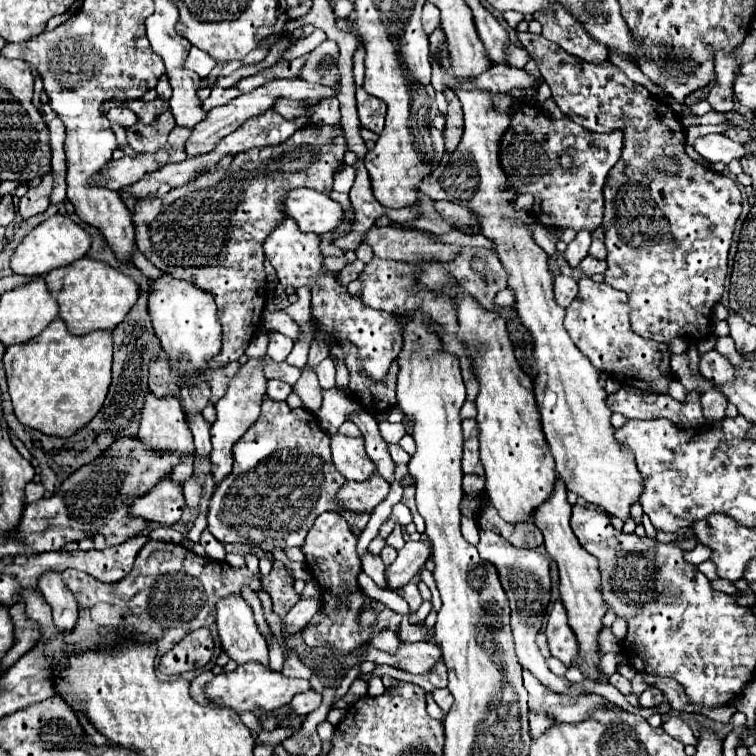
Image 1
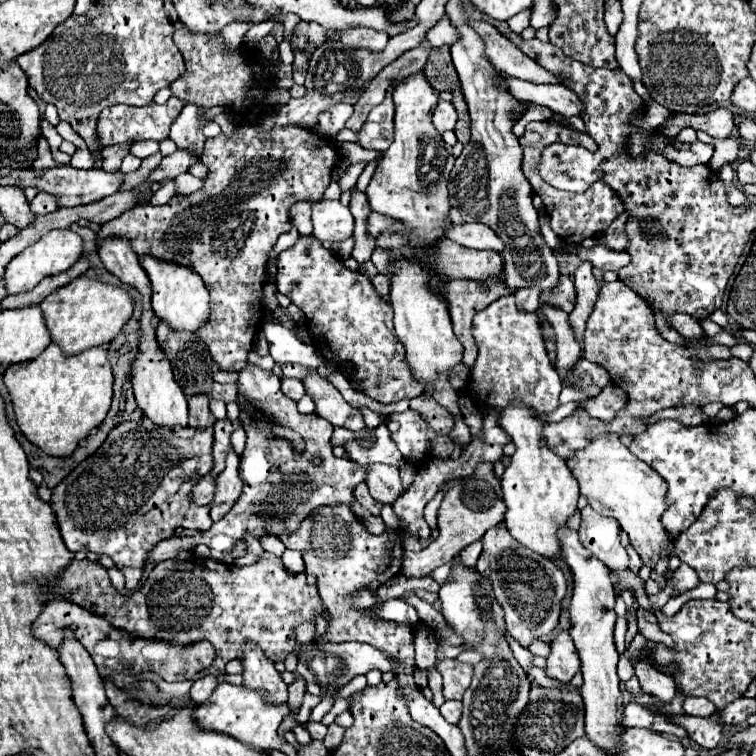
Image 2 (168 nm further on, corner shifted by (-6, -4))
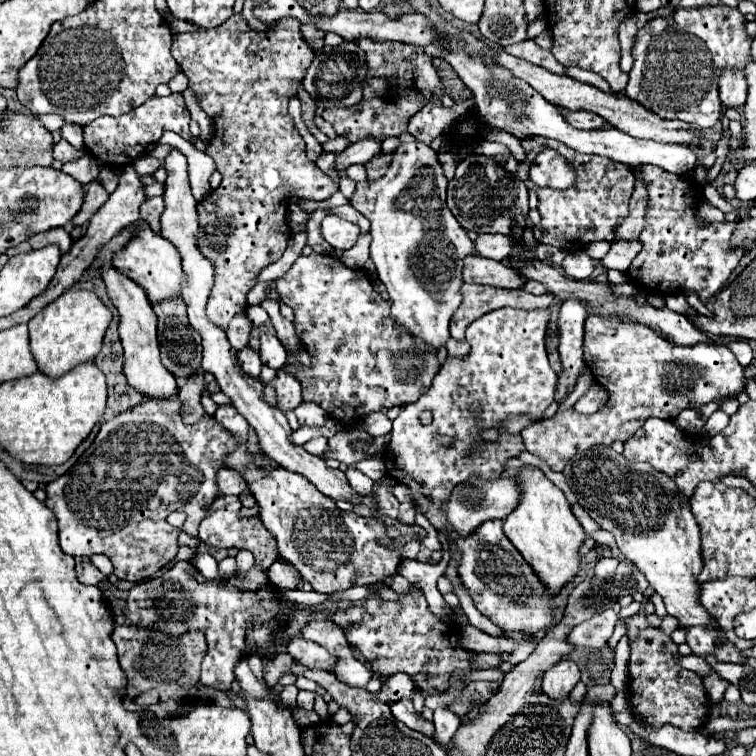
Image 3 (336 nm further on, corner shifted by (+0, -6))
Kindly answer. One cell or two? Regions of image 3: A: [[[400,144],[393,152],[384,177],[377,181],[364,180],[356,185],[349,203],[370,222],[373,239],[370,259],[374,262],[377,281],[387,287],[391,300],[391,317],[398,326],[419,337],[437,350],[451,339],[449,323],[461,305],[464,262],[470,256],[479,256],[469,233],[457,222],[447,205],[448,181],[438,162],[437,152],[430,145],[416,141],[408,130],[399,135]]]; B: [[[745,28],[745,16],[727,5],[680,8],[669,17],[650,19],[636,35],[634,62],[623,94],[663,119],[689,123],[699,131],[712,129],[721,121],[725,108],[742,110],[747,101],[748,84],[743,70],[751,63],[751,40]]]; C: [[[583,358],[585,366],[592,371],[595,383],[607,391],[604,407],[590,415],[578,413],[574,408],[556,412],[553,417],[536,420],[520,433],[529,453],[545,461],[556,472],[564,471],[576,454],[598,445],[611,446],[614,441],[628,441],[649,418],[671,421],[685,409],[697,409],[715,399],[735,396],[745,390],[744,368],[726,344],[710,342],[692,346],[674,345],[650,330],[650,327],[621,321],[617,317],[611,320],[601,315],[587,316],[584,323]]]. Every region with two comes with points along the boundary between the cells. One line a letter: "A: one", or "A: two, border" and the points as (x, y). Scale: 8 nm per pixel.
A: one
B: two, border (742, 70), (727, 66), (718, 76), (717, 91), (721, 105), (724, 108)
C: one

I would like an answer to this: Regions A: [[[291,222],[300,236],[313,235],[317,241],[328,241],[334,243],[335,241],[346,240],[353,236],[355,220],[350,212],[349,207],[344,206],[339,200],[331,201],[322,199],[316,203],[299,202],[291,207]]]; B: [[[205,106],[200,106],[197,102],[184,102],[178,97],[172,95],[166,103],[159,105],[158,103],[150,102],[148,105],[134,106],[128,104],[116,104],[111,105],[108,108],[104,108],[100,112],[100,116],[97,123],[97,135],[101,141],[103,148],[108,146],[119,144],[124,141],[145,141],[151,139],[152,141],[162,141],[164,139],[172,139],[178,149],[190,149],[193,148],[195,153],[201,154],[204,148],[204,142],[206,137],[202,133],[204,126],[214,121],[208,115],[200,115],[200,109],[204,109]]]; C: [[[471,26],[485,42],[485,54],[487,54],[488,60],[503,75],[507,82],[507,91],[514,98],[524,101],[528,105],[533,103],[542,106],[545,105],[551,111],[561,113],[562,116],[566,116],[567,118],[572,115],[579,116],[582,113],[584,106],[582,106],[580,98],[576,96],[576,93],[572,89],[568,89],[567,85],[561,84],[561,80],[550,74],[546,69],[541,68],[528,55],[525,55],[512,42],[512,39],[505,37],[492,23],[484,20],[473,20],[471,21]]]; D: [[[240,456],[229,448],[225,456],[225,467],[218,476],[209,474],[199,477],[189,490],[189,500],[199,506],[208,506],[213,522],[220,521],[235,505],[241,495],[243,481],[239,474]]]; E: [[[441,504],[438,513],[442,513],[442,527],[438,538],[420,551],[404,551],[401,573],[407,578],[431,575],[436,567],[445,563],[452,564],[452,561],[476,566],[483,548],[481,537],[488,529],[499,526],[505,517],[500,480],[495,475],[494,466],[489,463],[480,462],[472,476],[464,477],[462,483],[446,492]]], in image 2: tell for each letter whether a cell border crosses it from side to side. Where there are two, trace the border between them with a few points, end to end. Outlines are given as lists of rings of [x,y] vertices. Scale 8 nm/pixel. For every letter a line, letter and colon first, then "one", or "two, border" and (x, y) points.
A: two, border (312, 203), (310, 208), (311, 233)
B: two, border (187, 102), (171, 123), (168, 133), (169, 137)
C: two, border (503, 76), (506, 74), (518, 76), (536, 83), (560, 83)
D: two, border (216, 476), (211, 501), (206, 505)
E: two, border (480, 540), (476, 539), (470, 542), (456, 556), (456, 560)

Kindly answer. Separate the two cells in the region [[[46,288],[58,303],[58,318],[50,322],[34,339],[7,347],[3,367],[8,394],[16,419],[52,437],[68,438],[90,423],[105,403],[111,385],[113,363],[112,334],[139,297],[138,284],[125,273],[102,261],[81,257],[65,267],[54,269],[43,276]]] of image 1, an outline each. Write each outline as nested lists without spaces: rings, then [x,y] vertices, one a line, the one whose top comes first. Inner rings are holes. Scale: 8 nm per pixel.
[[[81,257],[65,267],[54,269],[43,278],[46,288],[59,305],[58,318],[76,336],[86,336],[98,330],[113,331],[139,297],[138,284],[128,275],[89,257]]]
[[[54,319],[34,339],[5,349],[3,367],[16,419],[52,437],[71,437],[90,423],[105,403],[112,363],[111,331],[76,336],[61,319]]]

